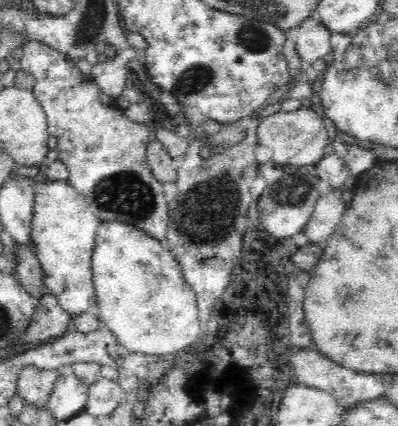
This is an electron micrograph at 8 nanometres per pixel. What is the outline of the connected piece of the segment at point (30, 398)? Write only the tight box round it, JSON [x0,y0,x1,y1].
[17,365,60,408]

